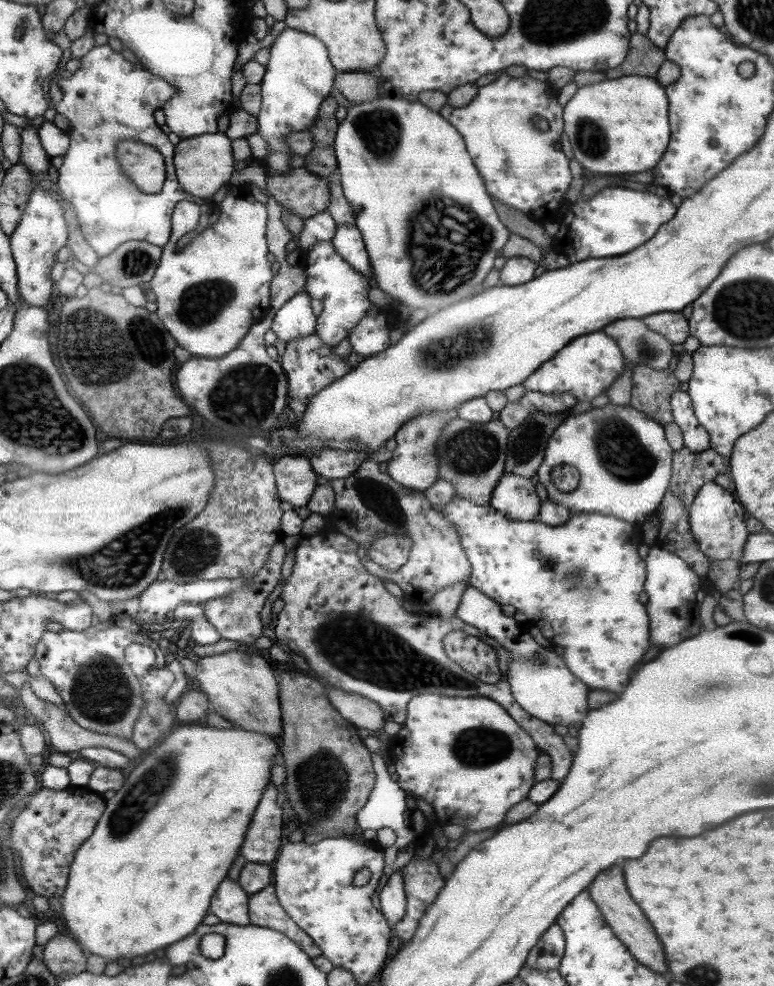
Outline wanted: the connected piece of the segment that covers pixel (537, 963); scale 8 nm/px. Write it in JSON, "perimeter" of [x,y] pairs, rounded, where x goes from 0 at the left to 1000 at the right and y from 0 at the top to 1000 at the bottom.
{"perimeter":[[[718,935],[695,953],[678,977],[685,984],[720,984],[730,971],[730,945]]]}

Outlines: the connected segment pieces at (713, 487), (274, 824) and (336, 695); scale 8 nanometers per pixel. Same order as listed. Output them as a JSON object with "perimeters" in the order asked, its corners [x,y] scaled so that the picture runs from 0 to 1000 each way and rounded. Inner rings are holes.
{"perimeters":[[[[917,488],[904,494],[897,510],[891,513],[891,538],[917,570],[941,568],[941,566],[956,569],[964,548],[968,548],[969,540],[964,535],[964,525],[956,523],[959,519],[953,515],[943,515],[943,511],[946,511],[943,499],[938,499],[933,493]],[[948,519],[953,523],[948,523]]],[[[349,791],[344,803],[333,814],[332,825],[318,844],[318,855],[311,867],[319,874],[351,877],[359,872],[359,862],[364,858],[364,819],[357,815],[363,804]]],[[[432,697],[426,700],[426,710],[432,718],[459,737],[483,741],[496,738],[499,726],[494,718],[477,708]]]]}

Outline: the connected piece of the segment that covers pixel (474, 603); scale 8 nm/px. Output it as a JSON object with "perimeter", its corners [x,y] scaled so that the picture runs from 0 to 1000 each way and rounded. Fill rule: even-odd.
{"perimeter":[[[605,594],[594,606],[594,613],[588,625],[597,628],[602,633],[612,635],[636,645],[643,654],[651,655],[655,662],[660,664],[656,686],[652,686],[664,700],[664,706],[669,714],[687,726],[704,730],[708,734],[726,734],[724,739],[739,742],[752,734],[752,729],[762,722],[761,702],[762,698],[742,686],[727,665],[721,665],[712,656],[705,657],[696,654],[689,647],[685,637],[655,627],[646,617],[646,613],[638,611],[623,599]],[[690,665],[698,665],[700,672],[693,672]],[[729,736],[736,736],[734,740]]]}

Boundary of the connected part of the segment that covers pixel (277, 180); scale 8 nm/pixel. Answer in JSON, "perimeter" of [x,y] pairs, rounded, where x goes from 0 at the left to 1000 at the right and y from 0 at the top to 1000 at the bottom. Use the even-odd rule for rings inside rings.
{"perimeter":[[[379,170],[370,176],[357,176],[357,172],[345,172],[344,197],[350,198],[366,212],[388,218],[393,222],[403,221],[426,209],[426,187],[411,177],[393,171]]]}

